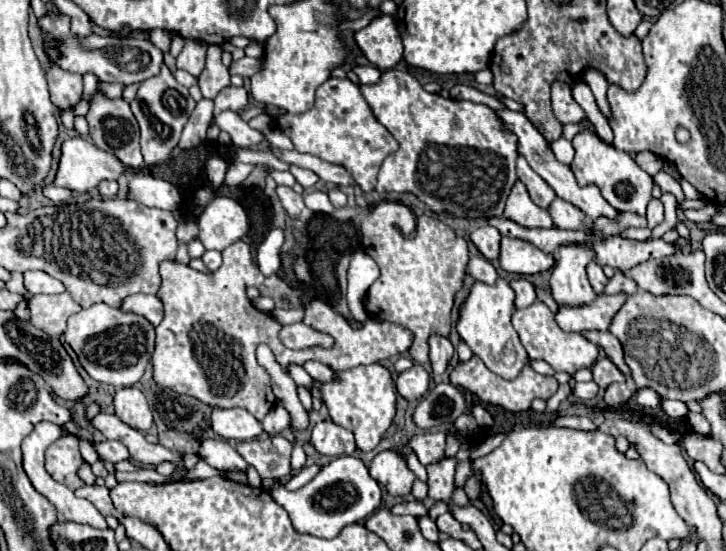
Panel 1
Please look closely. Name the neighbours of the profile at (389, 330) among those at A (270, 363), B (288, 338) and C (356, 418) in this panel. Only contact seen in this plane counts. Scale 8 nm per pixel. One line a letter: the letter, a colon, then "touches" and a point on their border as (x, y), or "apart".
A: touches (277, 361)
B: touches (317, 330)
C: touches (356, 366)

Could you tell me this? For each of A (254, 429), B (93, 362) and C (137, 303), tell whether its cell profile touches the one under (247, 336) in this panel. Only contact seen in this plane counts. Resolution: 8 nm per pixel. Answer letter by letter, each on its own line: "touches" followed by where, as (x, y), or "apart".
A: touches (241, 408)
B: touches (155, 345)
C: touches (163, 309)

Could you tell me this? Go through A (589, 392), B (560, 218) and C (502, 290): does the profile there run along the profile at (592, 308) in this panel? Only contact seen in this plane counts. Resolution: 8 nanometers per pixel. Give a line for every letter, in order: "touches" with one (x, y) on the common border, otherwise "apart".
A: apart
B: apart
C: apart

